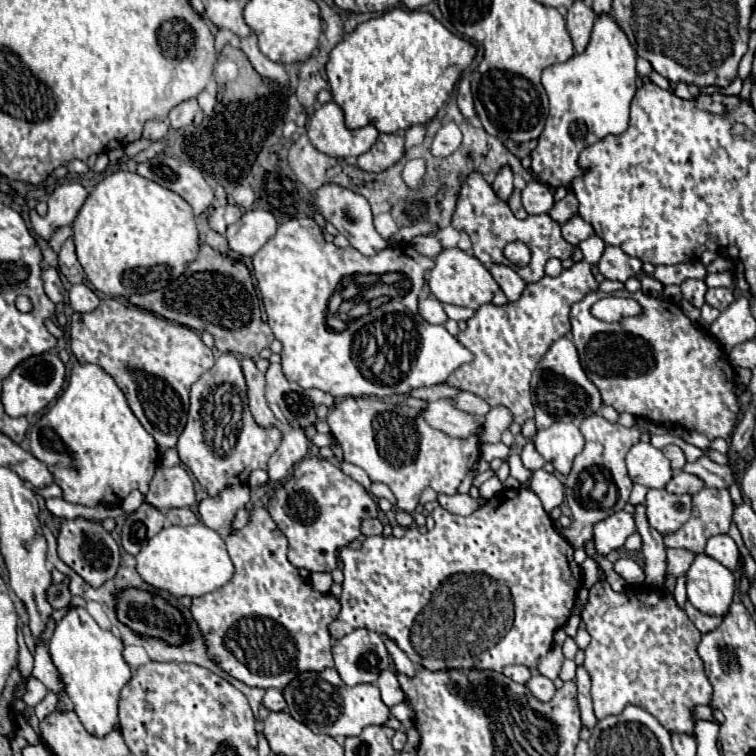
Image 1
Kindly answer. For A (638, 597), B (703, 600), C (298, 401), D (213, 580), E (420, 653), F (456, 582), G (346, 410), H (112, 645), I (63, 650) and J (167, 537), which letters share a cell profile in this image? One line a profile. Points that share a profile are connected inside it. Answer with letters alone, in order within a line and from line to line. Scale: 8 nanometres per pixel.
A
B
C
D J
E F
G
H I

